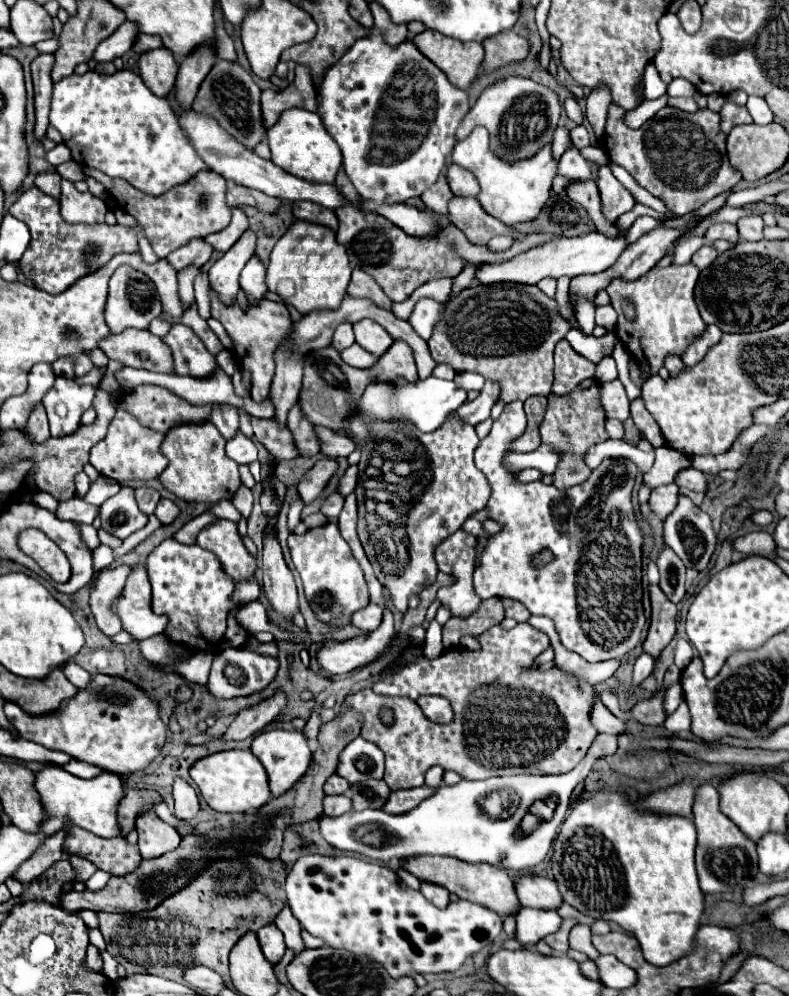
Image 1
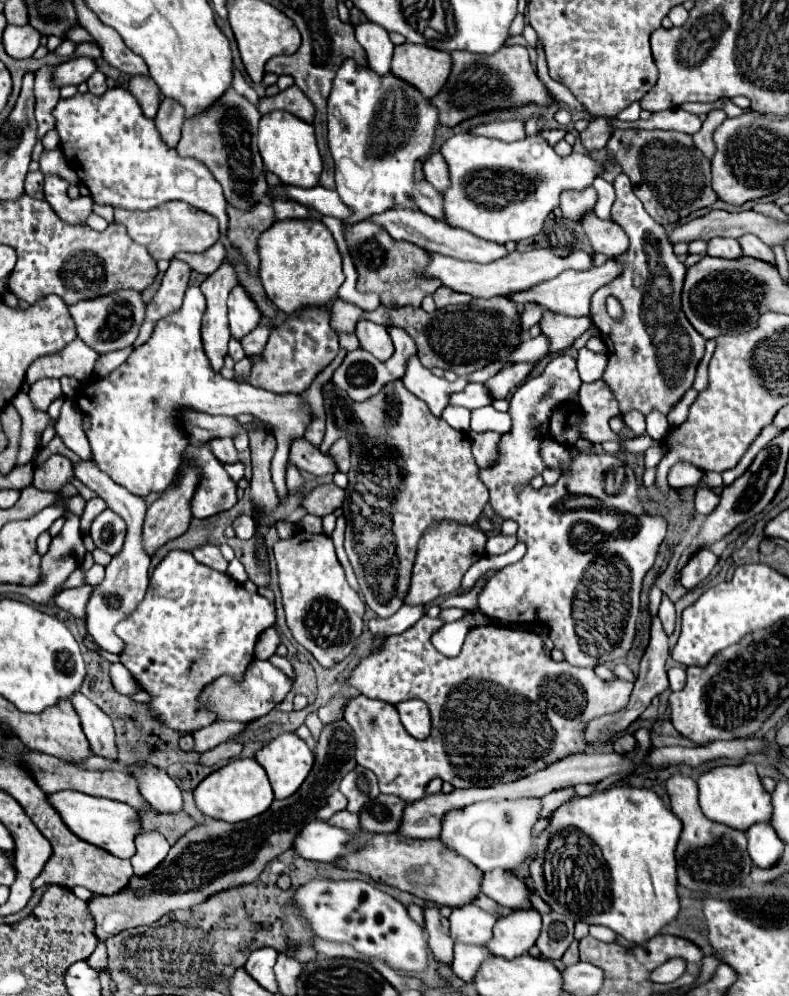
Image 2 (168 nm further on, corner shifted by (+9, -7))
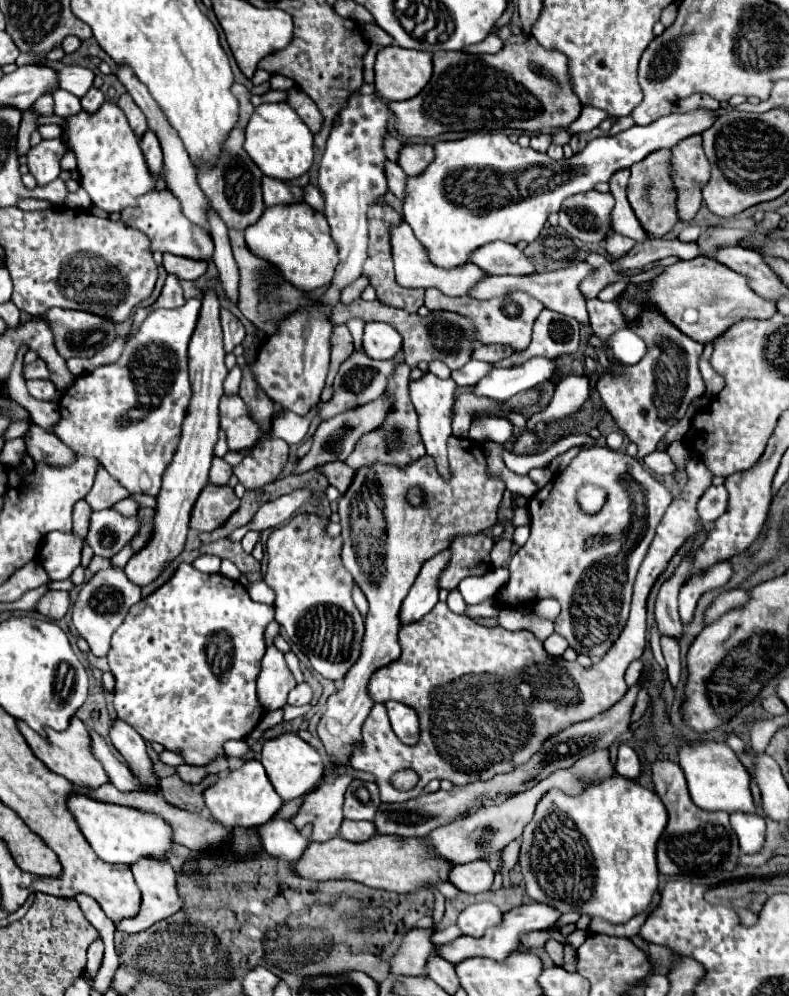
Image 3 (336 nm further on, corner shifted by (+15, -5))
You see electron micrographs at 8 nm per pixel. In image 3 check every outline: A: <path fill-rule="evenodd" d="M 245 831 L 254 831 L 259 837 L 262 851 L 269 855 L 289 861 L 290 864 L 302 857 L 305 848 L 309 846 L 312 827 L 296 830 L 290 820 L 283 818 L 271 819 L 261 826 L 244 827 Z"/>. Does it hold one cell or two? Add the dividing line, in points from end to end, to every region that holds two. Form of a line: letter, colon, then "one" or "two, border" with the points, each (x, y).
A: one

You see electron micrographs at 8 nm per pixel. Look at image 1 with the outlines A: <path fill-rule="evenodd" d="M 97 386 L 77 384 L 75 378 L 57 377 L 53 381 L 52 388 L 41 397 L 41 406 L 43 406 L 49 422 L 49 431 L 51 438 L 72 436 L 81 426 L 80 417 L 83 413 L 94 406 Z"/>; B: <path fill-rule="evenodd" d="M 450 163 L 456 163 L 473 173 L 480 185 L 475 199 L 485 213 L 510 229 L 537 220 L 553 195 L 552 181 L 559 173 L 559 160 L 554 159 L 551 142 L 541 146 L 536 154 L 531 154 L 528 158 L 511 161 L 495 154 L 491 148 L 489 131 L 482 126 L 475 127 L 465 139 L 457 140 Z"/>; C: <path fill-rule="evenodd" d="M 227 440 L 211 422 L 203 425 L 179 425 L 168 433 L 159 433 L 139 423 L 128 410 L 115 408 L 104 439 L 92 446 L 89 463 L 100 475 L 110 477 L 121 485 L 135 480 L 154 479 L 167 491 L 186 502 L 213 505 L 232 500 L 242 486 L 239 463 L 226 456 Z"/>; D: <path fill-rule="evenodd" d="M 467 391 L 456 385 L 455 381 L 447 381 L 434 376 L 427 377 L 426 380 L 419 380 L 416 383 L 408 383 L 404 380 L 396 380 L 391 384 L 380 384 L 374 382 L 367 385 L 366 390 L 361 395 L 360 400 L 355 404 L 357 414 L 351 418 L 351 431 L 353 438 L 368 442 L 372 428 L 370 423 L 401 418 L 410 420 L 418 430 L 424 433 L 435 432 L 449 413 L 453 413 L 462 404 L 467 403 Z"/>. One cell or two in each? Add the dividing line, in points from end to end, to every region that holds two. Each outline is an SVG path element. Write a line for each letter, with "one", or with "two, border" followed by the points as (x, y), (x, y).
A: one
B: one
C: two, border (165, 433), (159, 450), (167, 458), (168, 463), (159, 474), (157, 480)
D: one

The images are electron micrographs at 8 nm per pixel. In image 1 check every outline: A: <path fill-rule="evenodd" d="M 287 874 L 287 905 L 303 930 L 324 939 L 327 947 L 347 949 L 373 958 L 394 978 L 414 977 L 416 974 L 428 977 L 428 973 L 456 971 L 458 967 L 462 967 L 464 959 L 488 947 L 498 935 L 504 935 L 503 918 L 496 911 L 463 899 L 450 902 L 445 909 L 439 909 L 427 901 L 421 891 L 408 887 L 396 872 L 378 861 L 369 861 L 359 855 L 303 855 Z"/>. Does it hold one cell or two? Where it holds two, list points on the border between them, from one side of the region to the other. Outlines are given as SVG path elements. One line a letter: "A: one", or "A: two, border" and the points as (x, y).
A: one

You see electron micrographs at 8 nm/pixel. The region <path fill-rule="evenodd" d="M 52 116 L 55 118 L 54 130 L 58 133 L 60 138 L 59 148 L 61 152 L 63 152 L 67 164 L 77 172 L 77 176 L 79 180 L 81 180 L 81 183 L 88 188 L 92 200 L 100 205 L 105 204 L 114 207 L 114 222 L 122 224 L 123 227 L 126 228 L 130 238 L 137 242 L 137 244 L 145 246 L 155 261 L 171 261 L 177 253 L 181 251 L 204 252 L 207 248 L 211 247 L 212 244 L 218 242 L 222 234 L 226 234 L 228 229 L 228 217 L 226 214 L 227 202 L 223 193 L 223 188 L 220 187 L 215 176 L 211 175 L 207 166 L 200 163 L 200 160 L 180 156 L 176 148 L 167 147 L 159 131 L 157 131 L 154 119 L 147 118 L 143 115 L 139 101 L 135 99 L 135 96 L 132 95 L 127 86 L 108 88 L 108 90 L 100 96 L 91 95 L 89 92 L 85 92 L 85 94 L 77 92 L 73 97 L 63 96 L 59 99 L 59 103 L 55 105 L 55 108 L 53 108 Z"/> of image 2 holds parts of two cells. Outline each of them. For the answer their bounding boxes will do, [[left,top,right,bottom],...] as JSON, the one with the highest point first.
[[52,87,228,234],[114,201,222,261]]

